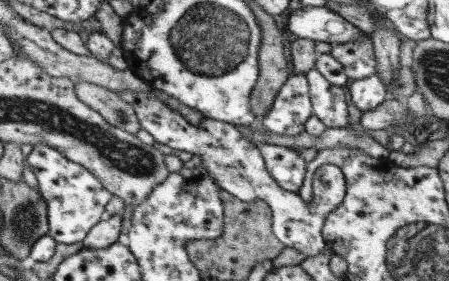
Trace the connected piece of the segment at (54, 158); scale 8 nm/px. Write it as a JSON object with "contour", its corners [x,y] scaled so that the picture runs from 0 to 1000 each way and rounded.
{"contour":[[[100,509],[76,516],[56,580],[76,612],[85,641],[85,680],[107,730],[109,826],[105,833],[127,865],[183,861],[205,808],[232,779],[232,744],[252,690],[234,673],[214,626],[187,591],[147,566],[145,552]]]}

